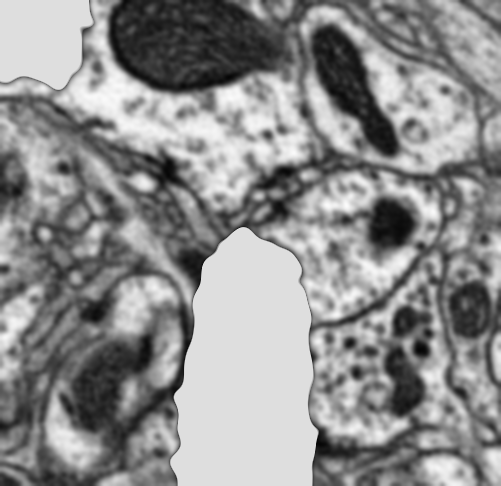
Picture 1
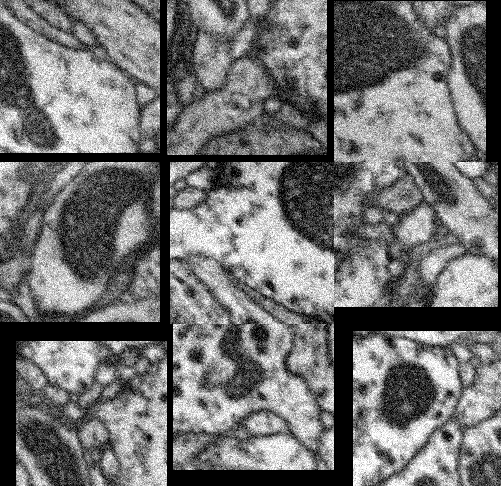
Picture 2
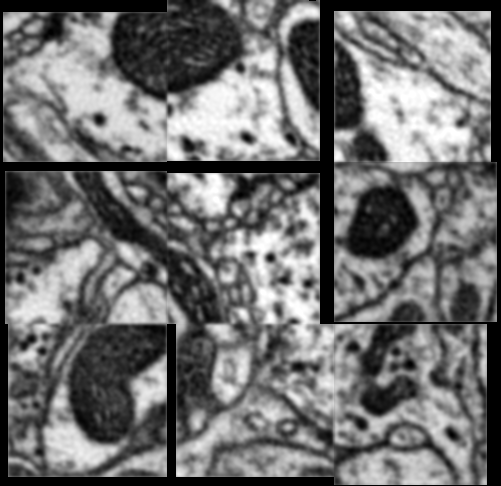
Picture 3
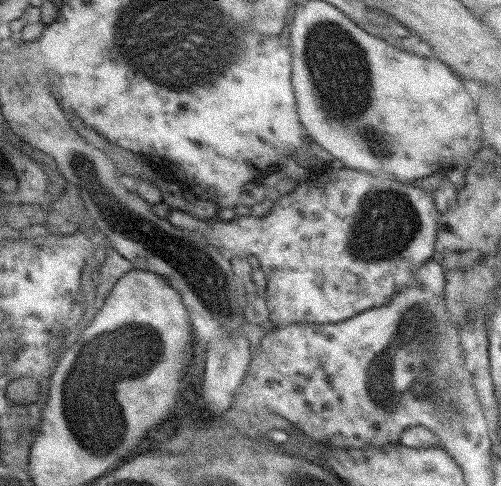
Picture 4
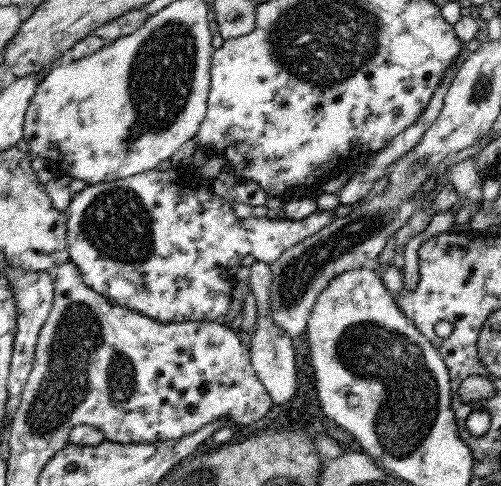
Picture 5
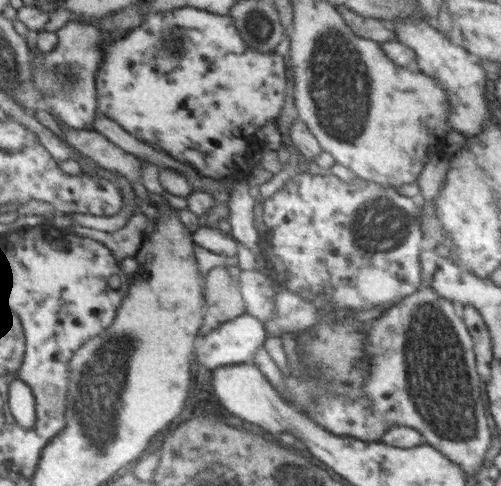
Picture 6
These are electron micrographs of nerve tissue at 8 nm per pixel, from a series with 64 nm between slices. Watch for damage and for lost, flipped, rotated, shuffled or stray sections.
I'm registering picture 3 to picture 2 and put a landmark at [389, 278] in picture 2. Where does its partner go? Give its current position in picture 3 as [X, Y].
[63, 305]

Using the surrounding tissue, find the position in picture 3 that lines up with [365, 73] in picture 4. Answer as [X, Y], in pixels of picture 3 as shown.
[354, 84]

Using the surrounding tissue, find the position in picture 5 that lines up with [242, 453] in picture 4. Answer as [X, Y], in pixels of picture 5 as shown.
[258, 453]

